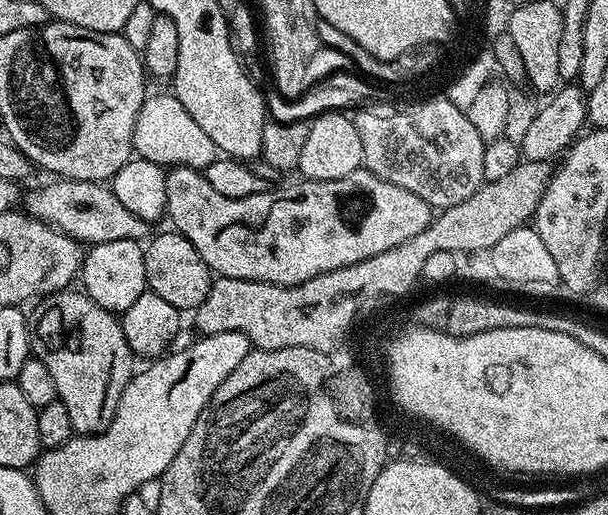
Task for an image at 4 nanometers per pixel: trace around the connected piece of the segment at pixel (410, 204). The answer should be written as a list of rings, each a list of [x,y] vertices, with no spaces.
[[[191,166],[167,169],[166,183],[168,222],[174,225],[171,227],[177,233],[192,240],[192,248],[200,252],[215,275],[270,282],[274,286],[304,284],[304,280],[312,280],[324,272],[388,252],[388,248],[396,248],[396,244],[404,244],[404,240],[412,240],[412,236],[424,232],[432,217],[432,208],[420,200],[420,196],[408,192],[408,188],[380,180],[380,176],[365,168],[348,172],[348,176],[340,176],[340,180],[298,180],[295,186],[282,184],[277,188],[267,188],[256,196],[243,198],[220,196],[220,192],[215,192],[212,184],[208,184],[205,173],[193,170]]]

